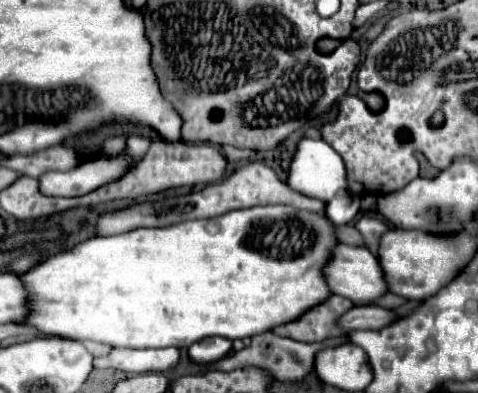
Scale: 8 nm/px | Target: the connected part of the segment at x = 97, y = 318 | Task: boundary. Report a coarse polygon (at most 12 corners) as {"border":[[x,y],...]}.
{"border":[[251,206],[29,270],[43,334],[189,348],[333,294],[333,222]]}

